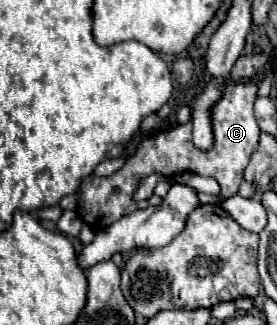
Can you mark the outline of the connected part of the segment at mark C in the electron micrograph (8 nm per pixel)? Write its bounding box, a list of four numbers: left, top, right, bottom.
[79,83,259,225]

